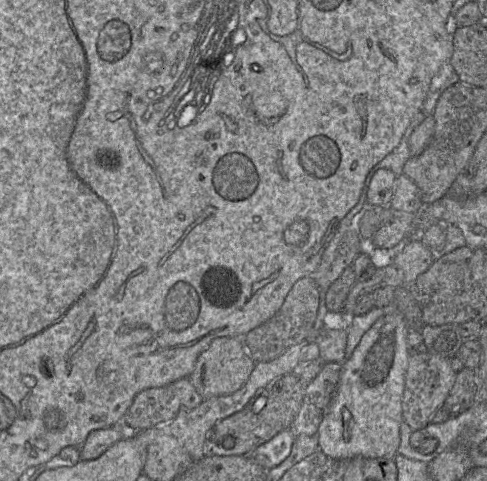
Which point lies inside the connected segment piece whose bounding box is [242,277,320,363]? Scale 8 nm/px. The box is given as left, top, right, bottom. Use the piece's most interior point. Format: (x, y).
(291, 324)

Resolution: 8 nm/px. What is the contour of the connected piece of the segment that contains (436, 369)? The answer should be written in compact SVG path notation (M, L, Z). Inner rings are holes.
M429 352L418 353L410 357L402 399L402 415L403 420L413 431L423 429L431 423L436 411L443 407L456 376L457 372L451 367L448 358Z

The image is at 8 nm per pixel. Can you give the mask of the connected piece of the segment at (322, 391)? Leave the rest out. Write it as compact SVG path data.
M327 363L306 386L301 408L290 429L297 435L314 435L336 392L342 363Z

